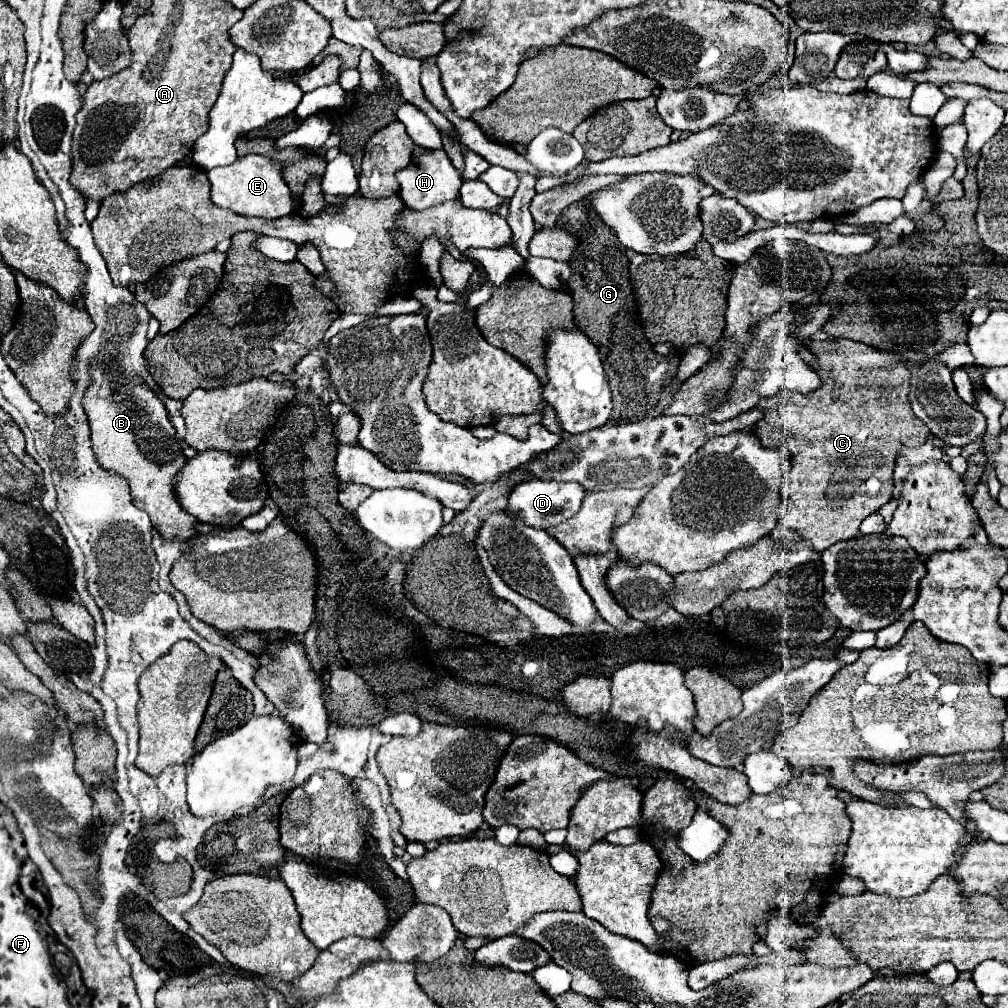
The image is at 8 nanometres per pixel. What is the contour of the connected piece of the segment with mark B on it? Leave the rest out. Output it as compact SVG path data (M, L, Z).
M93 363L91 375L93 385L83 399L83 407L89 417L91 441L101 467L115 471L129 481L133 503L149 515L163 539L187 543L197 535L197 519L181 507L175 495L175 477L181 467L185 467L187 457L183 455L181 441L175 435L175 427L171 425L161 399L155 391L137 383L137 377L107 369L103 363Z

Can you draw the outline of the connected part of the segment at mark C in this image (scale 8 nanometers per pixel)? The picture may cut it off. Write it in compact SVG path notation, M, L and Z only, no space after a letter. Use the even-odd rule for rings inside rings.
M815 339L809 341L809 349L819 357L815 371L823 385L809 395L779 391L769 399L761 399L757 407L765 411L765 419L755 425L755 431L765 447L781 447L789 453L791 467L783 483L783 511L779 523L793 529L815 551L823 551L837 541L859 535L861 521L891 499L891 475L897 451L903 445L921 445L931 435L929 427L913 413L907 397L911 371L903 363L893 361L889 353L851 339Z

